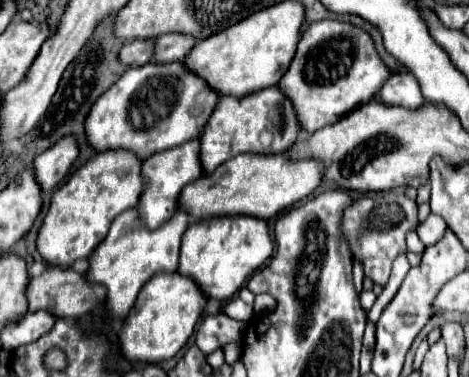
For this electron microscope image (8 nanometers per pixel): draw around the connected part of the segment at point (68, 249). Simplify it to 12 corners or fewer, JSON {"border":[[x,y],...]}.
{"border":[[96,153],[54,191],[36,249],[72,267],[144,189],[140,159]]}

